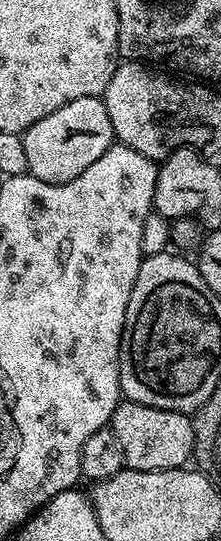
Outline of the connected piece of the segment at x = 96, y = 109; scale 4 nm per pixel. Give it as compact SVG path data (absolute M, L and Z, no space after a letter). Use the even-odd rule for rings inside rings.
M77 97L77 101L61 105L61 109L49 113L49 117L41 117L37 125L29 125L29 129L22 132L21 138L28 172L46 183L73 181L73 177L85 173L85 169L89 169L89 165L93 165L93 161L97 161L97 157L101 157L101 153L108 151L112 143L116 142L113 121L109 121L109 109L105 109L102 98L99 97Z

